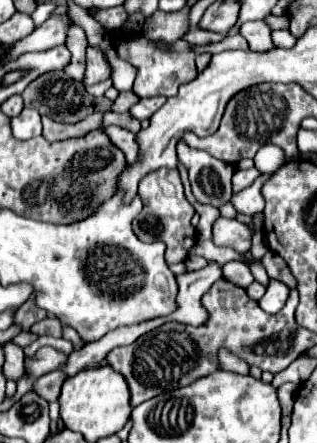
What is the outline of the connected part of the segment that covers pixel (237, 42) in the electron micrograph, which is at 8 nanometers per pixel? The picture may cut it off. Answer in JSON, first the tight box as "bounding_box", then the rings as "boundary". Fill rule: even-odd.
{"bounding_box":[194,35,250,53],"boundary":[[[242,35],[226,37],[224,41],[214,43],[214,45],[208,45],[208,47],[194,47],[196,53],[204,53],[204,51],[208,51],[208,53],[222,53],[222,51],[226,51],[226,49],[244,49],[244,51],[246,51],[246,49],[250,49],[250,47],[248,47],[246,39],[242,39]]]}

